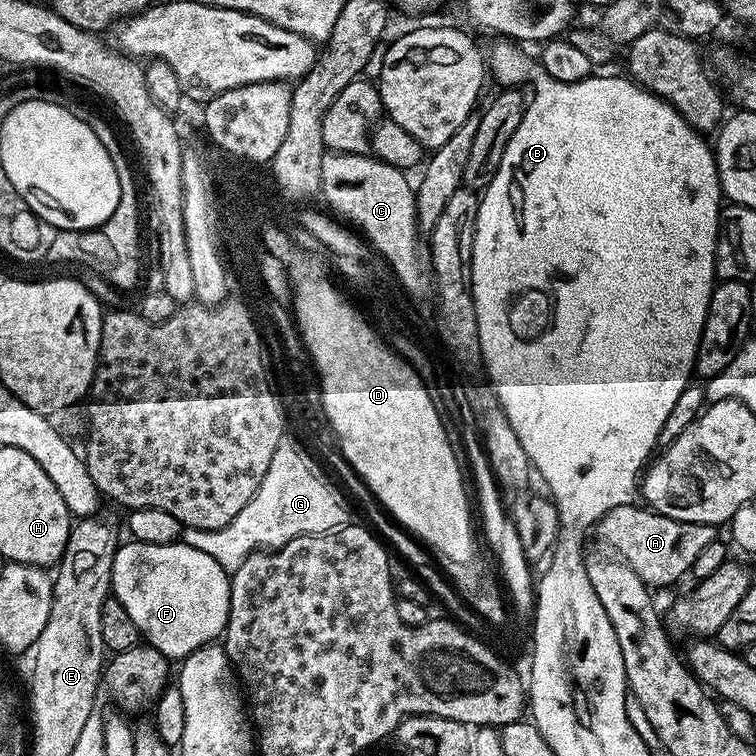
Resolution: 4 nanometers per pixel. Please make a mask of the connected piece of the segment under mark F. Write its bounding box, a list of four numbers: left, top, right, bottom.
[111,540,231,660]

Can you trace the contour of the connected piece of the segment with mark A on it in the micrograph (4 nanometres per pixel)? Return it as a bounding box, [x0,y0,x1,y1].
[594,502,718,590]

